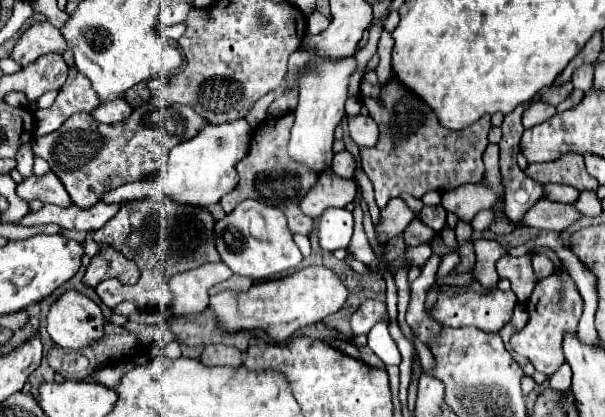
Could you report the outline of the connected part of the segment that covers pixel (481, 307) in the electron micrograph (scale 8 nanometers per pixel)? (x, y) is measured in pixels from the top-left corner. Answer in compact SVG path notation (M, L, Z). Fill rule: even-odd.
M439 287L439 295L437 295L437 301L435 305L429 309L429 315L443 323L445 327L467 327L467 325L473 325L481 331L487 331L487 333L497 333L501 327L505 327L511 317L513 317L513 309L517 305L517 297L515 293L511 291L495 291L495 293L473 293L473 291L463 291L463 293L457 293L457 295L447 295L447 291L443 287Z

